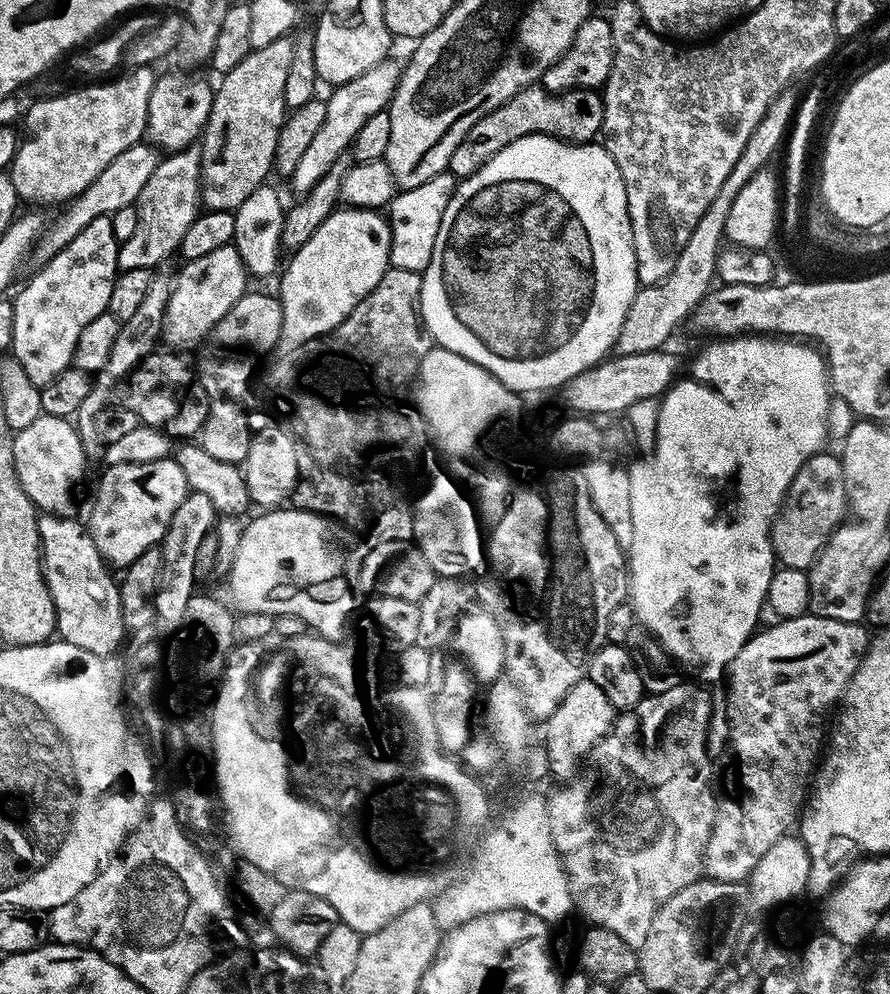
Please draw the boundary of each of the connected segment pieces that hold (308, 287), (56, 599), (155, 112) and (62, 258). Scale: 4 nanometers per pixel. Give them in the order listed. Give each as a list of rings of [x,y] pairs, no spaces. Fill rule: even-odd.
[[[347,206],[332,211],[318,226],[318,230],[310,234],[308,241],[291,253],[292,261],[280,280],[278,299],[282,320],[279,351],[288,352],[303,344],[311,345],[335,330],[349,316],[350,310],[354,310],[354,306],[358,306],[358,302],[362,302],[362,298],[366,298],[366,294],[370,294],[370,290],[378,286],[378,282],[388,271],[388,246],[391,240],[392,231],[388,221],[379,211]]]
[[[44,514],[40,521],[40,547],[48,592],[56,607],[56,631],[67,644],[109,658],[124,644],[126,629],[117,577],[100,556],[87,527],[76,518]]]
[[[180,72],[157,75],[154,89],[147,99],[147,137],[165,153],[178,152],[193,145],[201,135],[213,105],[214,88],[204,80]]]
[[[111,216],[94,218],[54,258],[43,261],[17,294],[12,304],[10,355],[22,364],[34,386],[45,388],[58,374],[72,367],[74,346],[78,346],[82,330],[108,311],[110,290],[118,275],[119,249]]]

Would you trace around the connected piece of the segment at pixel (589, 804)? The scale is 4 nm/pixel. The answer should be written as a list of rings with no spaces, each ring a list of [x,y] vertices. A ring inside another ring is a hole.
[[[681,682],[670,690],[659,694],[645,695],[643,700],[638,702],[638,706],[630,712],[625,712],[616,721],[616,727],[608,733],[602,742],[594,748],[582,771],[576,779],[567,781],[562,788],[553,794],[552,800],[548,804],[548,813],[552,833],[554,834],[554,844],[560,855],[560,860],[564,863],[564,872],[568,875],[568,884],[572,887],[572,898],[574,908],[577,913],[588,919],[589,925],[614,930],[622,942],[626,942],[634,949],[640,949],[646,942],[646,934],[650,934],[650,926],[654,926],[654,920],[660,907],[678,890],[690,886],[695,880],[701,879],[704,872],[704,858],[708,854],[708,843],[710,834],[714,826],[716,817],[717,793],[714,791],[714,760],[708,750],[709,729],[712,727],[712,714],[714,711],[714,696],[707,692],[699,683],[687,684]]]

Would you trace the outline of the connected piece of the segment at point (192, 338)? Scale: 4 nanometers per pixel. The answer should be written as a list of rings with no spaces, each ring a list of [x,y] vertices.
[[[232,244],[222,246],[206,254],[206,258],[194,258],[183,265],[185,268],[172,277],[172,289],[164,310],[162,340],[176,350],[188,348],[205,339],[214,325],[221,320],[242,298],[246,291],[246,271]]]

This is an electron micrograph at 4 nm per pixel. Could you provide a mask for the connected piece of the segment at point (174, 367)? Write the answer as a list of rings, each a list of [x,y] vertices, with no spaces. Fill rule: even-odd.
[[[172,350],[160,351],[152,351],[136,367],[131,377],[120,385],[118,389],[119,407],[134,410],[134,414],[138,414],[143,427],[157,428],[170,438],[177,438],[176,436],[186,436],[182,438],[199,437],[208,417],[210,403],[208,391],[200,385],[199,379],[194,375],[193,365],[191,368],[180,357],[183,355]]]

